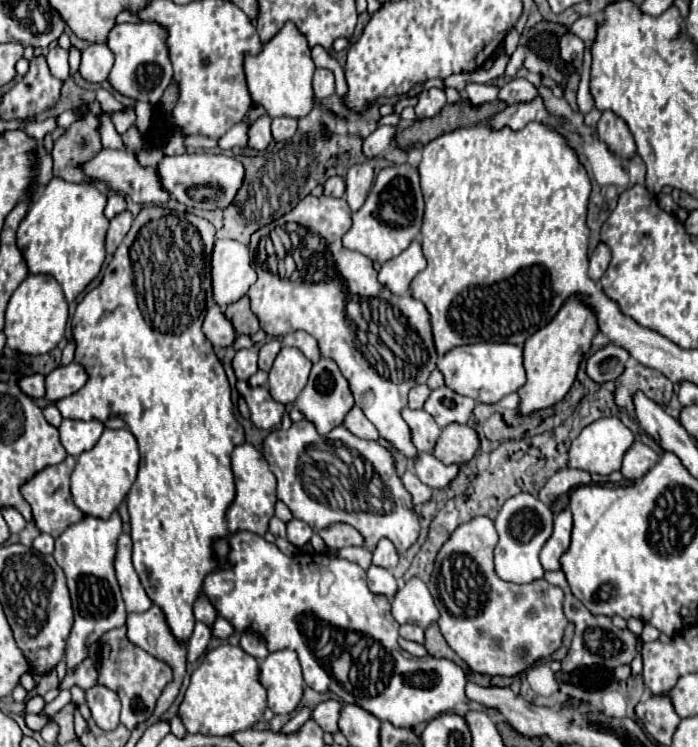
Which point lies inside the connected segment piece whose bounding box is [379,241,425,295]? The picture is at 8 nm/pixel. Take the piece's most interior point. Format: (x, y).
(397, 274)

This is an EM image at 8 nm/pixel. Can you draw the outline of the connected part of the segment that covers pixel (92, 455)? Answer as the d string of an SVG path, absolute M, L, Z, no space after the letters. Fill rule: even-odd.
M105 429L101 439L91 451L77 457L75 471L71 475L71 495L75 505L85 513L99 519L107 519L129 493L137 477L139 449L129 429Z

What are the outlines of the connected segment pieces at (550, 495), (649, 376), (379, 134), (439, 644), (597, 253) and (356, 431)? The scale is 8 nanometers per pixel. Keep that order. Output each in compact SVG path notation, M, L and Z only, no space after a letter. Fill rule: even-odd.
M561 469L557 471L547 483L545 487L539 491L539 499L545 503L545 505L551 505L559 495L571 491L573 487L579 487L579 485L587 485L591 483L591 475L587 471L581 471L581 469Z
M629 365L615 383L615 403L633 409L633 393L643 391L659 405L667 405L673 395L673 383L659 371L645 365Z
M383 125L383 127L379 127L373 135L369 135L365 141L363 141L363 155L367 157L367 159L375 159L375 157L379 157L389 145L391 145L391 141L393 141L393 137L395 137L395 127L389 127L389 125Z
M437 623L429 625L429 629L425 631L425 649L427 649L429 655L433 655L433 657L445 657L445 659L455 661L459 667L467 667L465 661L461 661L461 659L457 657L457 653L447 645L447 641L443 639Z
M599 243L597 249L595 249L593 255L591 255L591 261L589 261L589 277L591 277L593 281L601 279L603 273L607 271L607 267L609 267L609 261L611 261L611 251L609 251L609 247L607 247L605 243Z
M353 407L353 409L347 413L343 425L345 425L355 437L361 437L361 439L379 439L377 427L365 417L365 413L363 413L359 407Z

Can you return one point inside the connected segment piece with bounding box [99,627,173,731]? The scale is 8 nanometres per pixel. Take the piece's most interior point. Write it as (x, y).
(138, 678)

